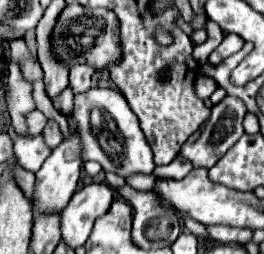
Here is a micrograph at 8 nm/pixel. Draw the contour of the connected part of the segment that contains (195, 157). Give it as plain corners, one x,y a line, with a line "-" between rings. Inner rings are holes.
226,96
220,104
216,104
212,108
212,114
206,120
206,124
190,140
186,140
182,144
178,156
188,160
188,162
192,162
194,168
206,168
206,170
212,168
220,160
220,156
226,154
228,148
232,148
238,142
238,138
244,134
244,128
242,128
244,114
246,114
244,104
238,98
234,98
234,96

